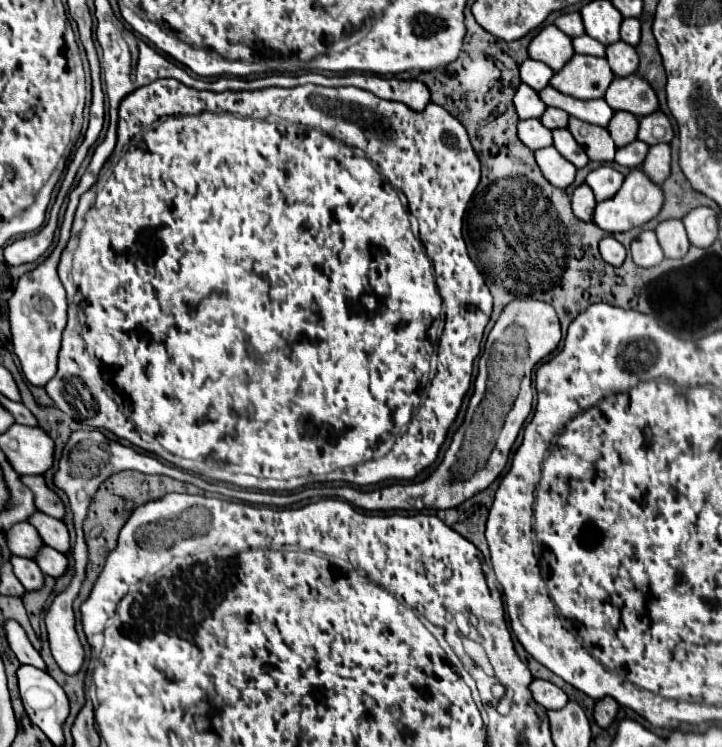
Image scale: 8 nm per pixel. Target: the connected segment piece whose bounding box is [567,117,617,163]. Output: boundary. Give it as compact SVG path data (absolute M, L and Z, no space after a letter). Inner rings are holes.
M571 117L567 129L573 133L575 141L583 147L583 151L587 153L587 157L591 161L599 161L599 163L613 161L617 147L615 147L615 143L605 127L591 125L591 123L585 123L585 121Z

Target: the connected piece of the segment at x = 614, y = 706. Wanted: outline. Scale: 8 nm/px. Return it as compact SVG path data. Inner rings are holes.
M605 697L605 699L597 701L593 717L595 717L595 721L597 721L597 725L599 725L599 727L607 729L607 727L615 721L617 711L619 711L619 703L617 703L613 697Z

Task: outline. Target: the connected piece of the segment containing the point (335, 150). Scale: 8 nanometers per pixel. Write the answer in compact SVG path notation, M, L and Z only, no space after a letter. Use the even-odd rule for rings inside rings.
M157 79L151 85L135 89L133 93L129 93L121 101L119 127L117 129L119 129L119 143L117 143L115 153L119 153L119 163L115 165L113 175L107 179L107 183L103 185L103 189L99 193L95 189L96 182L91 189L80 197L74 216L71 236L61 254L57 267L58 276L67 294L68 320L63 331L63 347L61 347L61 353L59 353L57 375L45 385L45 391L55 401L55 405L63 413L73 417L75 421L79 421L83 425L89 425L89 427L97 427L97 429L109 429L117 437L127 439L133 445L137 445L137 447L141 447L141 449L145 449L145 451L169 461L169 463L173 463L173 465L177 465L181 469L187 469L187 471L197 473L197 475L205 475L205 477L215 479L215 481L233 483L234 486L243 489L293 492L308 484L323 484L333 481L345 481L345 483L350 483L351 485L375 485L375 483L381 483L385 479L409 481L409 479L417 477L421 471L425 471L427 467L431 467L437 461L441 445L447 439L449 427L455 423L457 413L459 413L461 403L463 403L463 397L465 397L465 393L471 387L473 361L479 355L479 345L481 345L481 339L483 339L483 331L485 331L485 327L489 323L489 317L491 317L491 311L493 311L491 291L487 289L487 285L483 281L483 275L479 273L477 265L471 261L471 257L467 253L467 247L465 247L465 241L463 241L463 235L461 235L461 227L463 227L463 217L465 217L467 205L473 199L473 193L475 193L475 189L479 185L479 179L481 179L479 157L477 157L477 153L475 153L475 149L473 149L473 145L469 141L469 135L467 135L465 127L453 115L449 115L441 105L429 103L427 109L419 113L419 111L413 111L413 109L405 107L403 103L379 99L373 93L367 93L363 89L357 89L357 87L335 87L335 89L329 89L329 87L319 87L319 85L303 85L303 87L293 87L293 89L265 87L265 89L255 89L255 91L213 93L213 91L195 91L195 89L183 85L177 79ZM135 309L142 310L143 315L137 315ZM125 319L131 319L131 323L135 323L133 328L130 326L128 328ZM102 371L107 375L107 381L113 387L113 391L121 397L119 401L111 399L111 387L107 383L103 383L104 375ZM295 421L299 421L297 431L293 427Z

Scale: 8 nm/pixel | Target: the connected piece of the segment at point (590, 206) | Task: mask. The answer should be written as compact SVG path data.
M585 183L581 187L575 189L573 197L573 213L581 219L581 221L593 221L593 211L595 211L595 195L591 193L591 187L587 187Z

